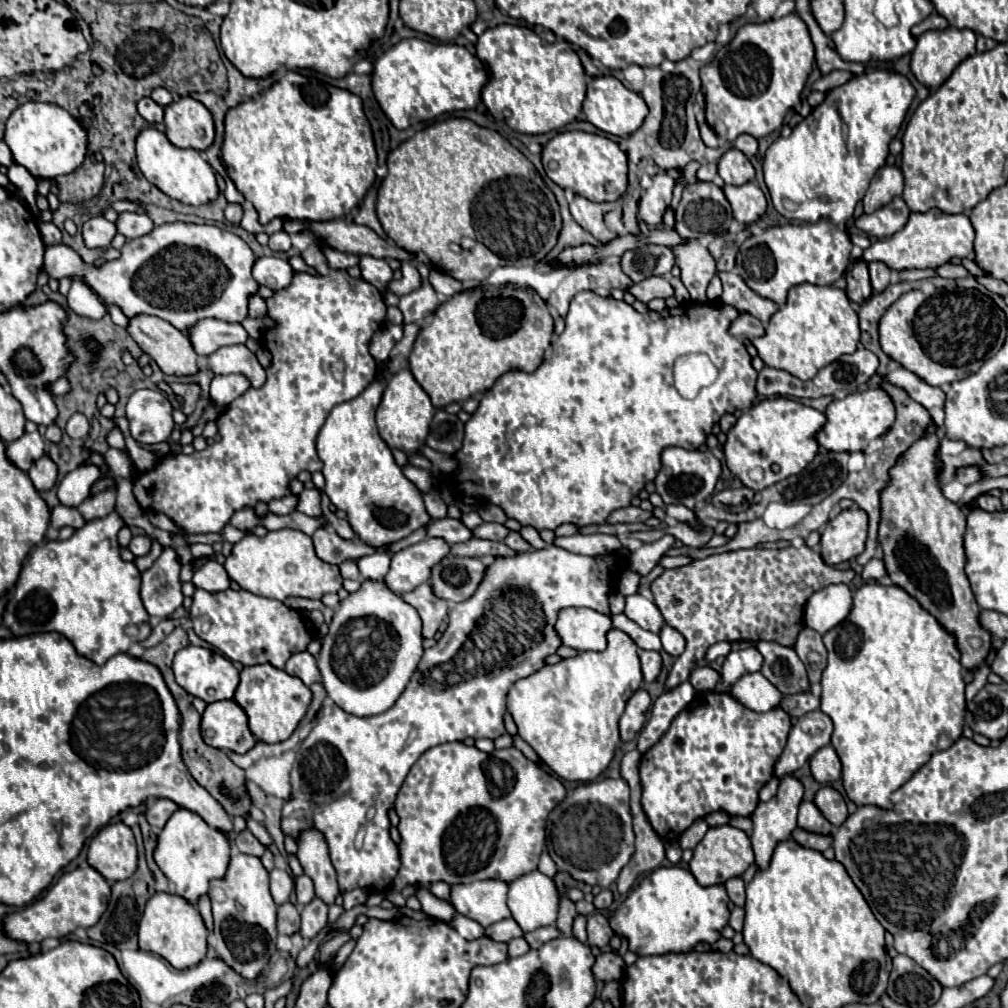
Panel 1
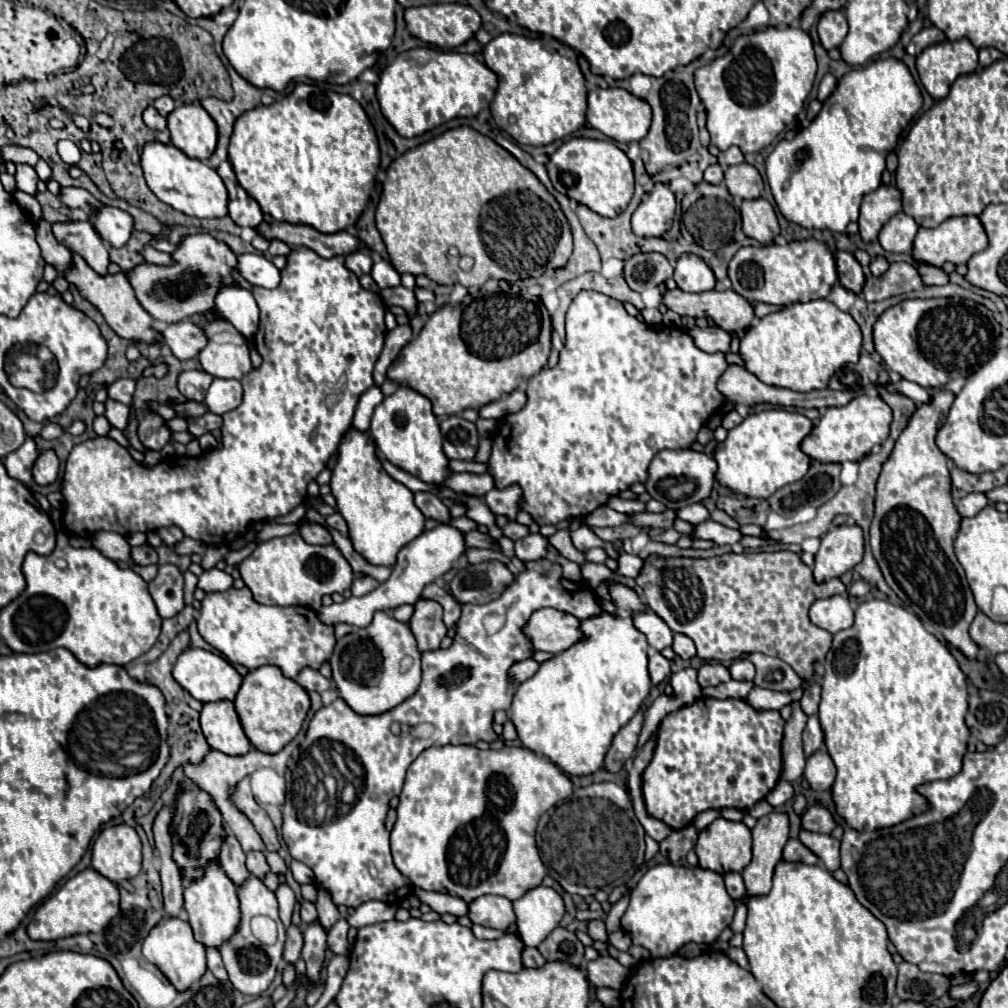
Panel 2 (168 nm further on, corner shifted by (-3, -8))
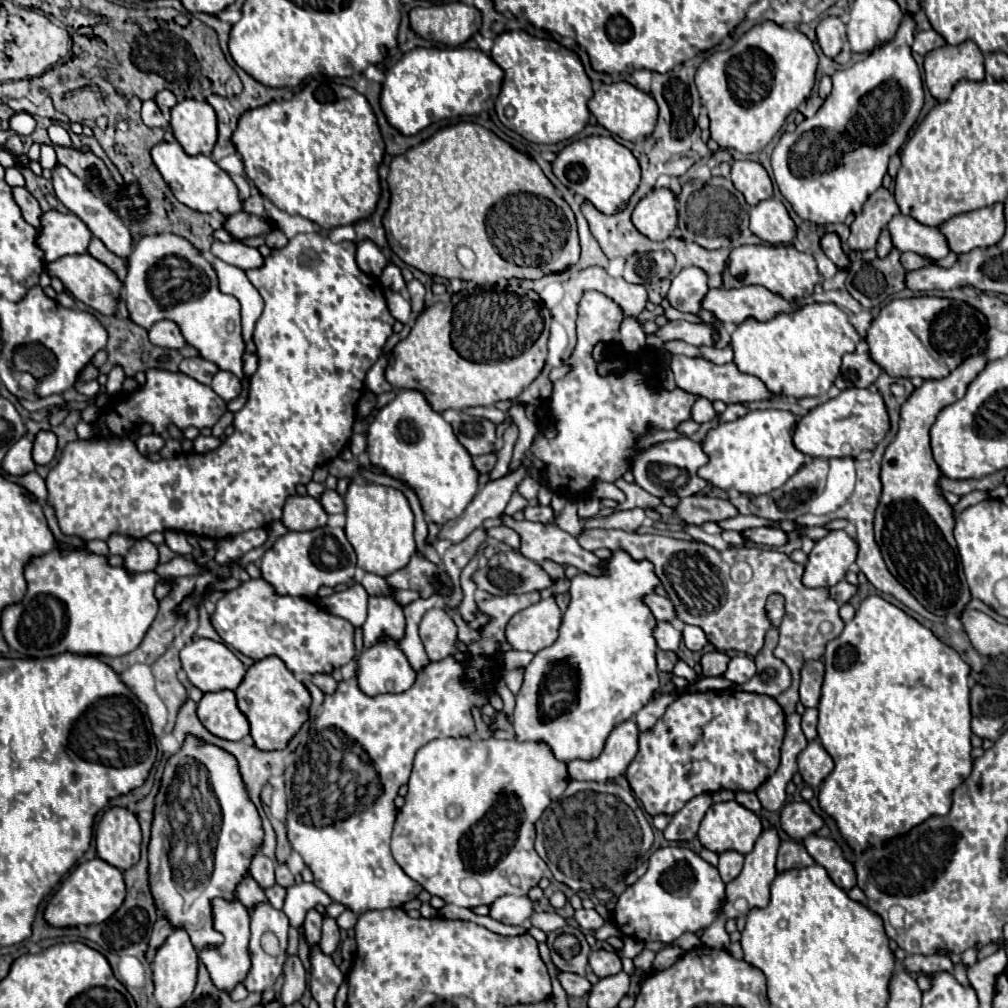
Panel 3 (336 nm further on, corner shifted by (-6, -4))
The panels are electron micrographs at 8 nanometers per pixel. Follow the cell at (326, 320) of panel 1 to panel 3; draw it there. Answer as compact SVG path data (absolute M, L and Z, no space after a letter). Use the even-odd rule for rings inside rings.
M299 233L293 239L289 239L289 243L283 249L273 249L273 253L265 259L265 265L261 269L251 269L247 271L247 279L253 283L253 287L261 293L261 297L265 299L265 309L255 325L255 333L253 333L253 341L257 345L257 355L259 355L259 367L255 371L255 375L249 377L249 395L247 395L247 403L243 405L241 411L235 413L233 419L233 435L225 439L225 443L221 443L215 451L203 453L203 455L179 455L179 457L171 457L171 459L159 459L159 461L149 461L147 457L143 457L135 443L129 437L95 437L91 441L71 441L65 445L59 463L49 471L45 483L49 489L49 503L55 507L57 511L57 521L59 527L63 531L63 535L67 537L79 537L85 541L91 539L107 539L111 533L121 533L133 539L141 539L153 531L165 531L165 529L175 529L175 531L183 531L183 533L195 533L201 537L209 537L209 539L225 539L229 535L237 535L249 529L259 529L259 527L267 527L271 521L279 521L283 515L283 505L287 501L287 497L297 495L295 487L297 485L307 485L311 481L311 475L315 471L315 467L329 463L331 459L335 459L343 447L347 445L347 441L353 435L353 423L355 423L355 403L359 401L363 389L365 389L365 375L371 369L371 365L379 359L379 355L383 353L383 347L387 343L387 339L393 335L393 323L395 317L389 313L387 303L385 303L385 295L383 295L383 287L379 285L379 281L375 277L369 277L367 273L361 273L361 269L355 263L355 243L349 241L341 241L341 243L333 243L329 237L323 237L321 233ZM113 467L121 467L123 475L119 479L115 479L111 475Z

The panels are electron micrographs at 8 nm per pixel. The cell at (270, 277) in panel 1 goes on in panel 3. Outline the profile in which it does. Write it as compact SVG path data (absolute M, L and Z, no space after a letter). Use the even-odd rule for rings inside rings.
M215 241L213 247L211 247L211 253L219 259L223 259L225 263L229 265L235 265L243 271L249 271L249 269L261 269L261 265L265 265L265 259L263 255L253 249L253 247L245 247L241 245L239 241L231 241L231 243L221 243L221 241Z

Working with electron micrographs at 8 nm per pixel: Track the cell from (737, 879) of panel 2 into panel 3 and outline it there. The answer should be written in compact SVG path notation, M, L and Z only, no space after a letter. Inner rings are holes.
M725 851L725 853L721 853L717 869L719 869L721 879L725 883L733 881L741 873L741 869L743 869L743 855L737 853L737 851Z

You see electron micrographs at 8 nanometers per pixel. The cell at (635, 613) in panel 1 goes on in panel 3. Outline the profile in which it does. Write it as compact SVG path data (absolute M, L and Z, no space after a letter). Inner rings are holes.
M659 621L653 631L653 637L655 637L659 649L677 651L681 645L681 629L669 621Z

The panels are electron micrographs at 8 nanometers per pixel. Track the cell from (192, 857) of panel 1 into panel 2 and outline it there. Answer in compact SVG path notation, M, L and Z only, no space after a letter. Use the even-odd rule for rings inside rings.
M218 861L206 865L204 877L192 883L184 883L184 905L188 911L188 923L194 931L194 939L204 947L220 949L240 925L240 901L234 883L226 877Z

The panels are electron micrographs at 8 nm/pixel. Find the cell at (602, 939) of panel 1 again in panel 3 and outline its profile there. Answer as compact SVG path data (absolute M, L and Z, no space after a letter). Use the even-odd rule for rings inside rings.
M579 909L575 911L575 919L581 929L589 929L589 931L597 931L605 925L603 917L595 909Z

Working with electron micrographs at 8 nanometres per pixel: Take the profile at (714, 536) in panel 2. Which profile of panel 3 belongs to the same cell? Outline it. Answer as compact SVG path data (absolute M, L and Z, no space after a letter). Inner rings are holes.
M761 527L761 529L745 529L741 531L743 539L757 545L769 545L769 547L781 547L787 543L787 535L781 529Z

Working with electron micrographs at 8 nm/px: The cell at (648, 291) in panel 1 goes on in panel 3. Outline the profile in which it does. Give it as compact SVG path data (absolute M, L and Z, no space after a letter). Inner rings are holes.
M761 287L709 289L701 305L705 311L711 311L719 321L733 325L741 325L741 321L747 321L749 317L757 321L769 321L777 313L793 311L793 303Z

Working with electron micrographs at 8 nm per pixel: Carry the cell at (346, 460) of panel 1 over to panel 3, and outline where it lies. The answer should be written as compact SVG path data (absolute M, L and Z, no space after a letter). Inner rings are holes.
M351 481L345 495L347 505L347 525L345 533L349 543L357 553L357 565L375 575L389 575L405 567L415 547L415 515L403 491L387 485L375 485L369 481Z

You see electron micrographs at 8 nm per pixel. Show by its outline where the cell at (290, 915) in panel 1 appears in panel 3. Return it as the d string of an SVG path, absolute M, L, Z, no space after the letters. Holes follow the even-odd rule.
M287 955L285 967L283 967L283 987L281 987L281 1001L283 1005L291 1005L301 999L303 991L307 987L305 981L305 969L297 955Z

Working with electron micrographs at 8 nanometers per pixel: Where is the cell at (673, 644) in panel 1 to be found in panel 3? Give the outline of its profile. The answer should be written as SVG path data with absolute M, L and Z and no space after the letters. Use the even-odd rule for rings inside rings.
M685 625L683 627L683 643L689 651L703 651L707 639L705 639L705 633L699 627Z

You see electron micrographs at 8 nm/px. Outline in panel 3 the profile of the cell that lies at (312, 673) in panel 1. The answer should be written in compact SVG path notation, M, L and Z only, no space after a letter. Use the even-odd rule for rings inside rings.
M315 673L311 677L311 681L323 691L323 693L333 693L337 689L337 681L331 675L323 675L323 673Z

